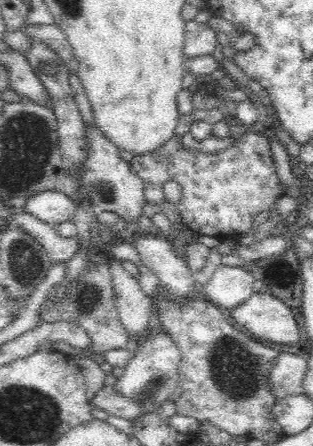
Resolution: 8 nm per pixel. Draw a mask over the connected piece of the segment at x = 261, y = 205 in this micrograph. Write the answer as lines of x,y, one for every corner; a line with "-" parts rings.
236,129
231,135
233,145
216,153
188,150
181,144
181,136
174,135
162,148
133,156
131,168
143,182
144,199
160,206
163,183
176,181
182,191
176,208
187,229
195,234
222,240
235,239
255,230
254,218
271,209
281,193
269,146
274,137
271,133
241,133

